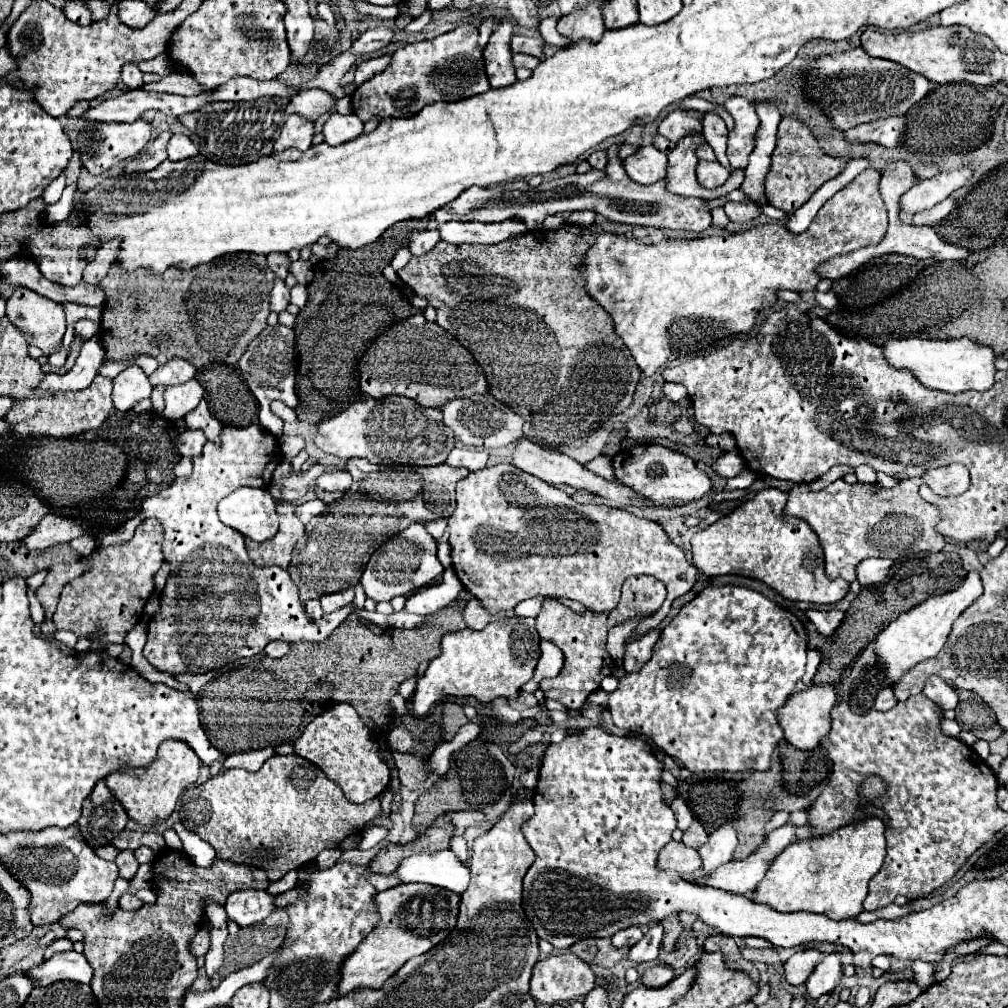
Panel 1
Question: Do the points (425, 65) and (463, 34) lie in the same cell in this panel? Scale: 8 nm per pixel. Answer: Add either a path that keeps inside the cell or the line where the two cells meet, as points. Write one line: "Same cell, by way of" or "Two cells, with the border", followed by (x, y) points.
Same cell, by way of (440, 50)

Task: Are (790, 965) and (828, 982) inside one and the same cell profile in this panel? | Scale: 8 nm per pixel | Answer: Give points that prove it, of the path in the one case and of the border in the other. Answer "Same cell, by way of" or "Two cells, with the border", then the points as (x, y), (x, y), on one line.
Two cells, with the border (806, 984), (808, 977), (810, 977), (812, 971), (814, 971), (814, 969), (816, 968), (816, 965), (823, 959), (823, 954)

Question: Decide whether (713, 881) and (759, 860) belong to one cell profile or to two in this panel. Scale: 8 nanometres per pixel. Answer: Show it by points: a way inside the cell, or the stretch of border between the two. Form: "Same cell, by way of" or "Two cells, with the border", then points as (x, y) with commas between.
Same cell, by way of (737, 877)

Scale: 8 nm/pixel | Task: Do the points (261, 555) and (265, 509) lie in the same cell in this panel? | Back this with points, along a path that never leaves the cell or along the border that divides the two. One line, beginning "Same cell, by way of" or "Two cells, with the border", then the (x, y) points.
Two cells, with the border (244, 537), (250, 538), (255, 542), (266, 542), (274, 537), (279, 529), (279, 513), (277, 512), (276, 501)

